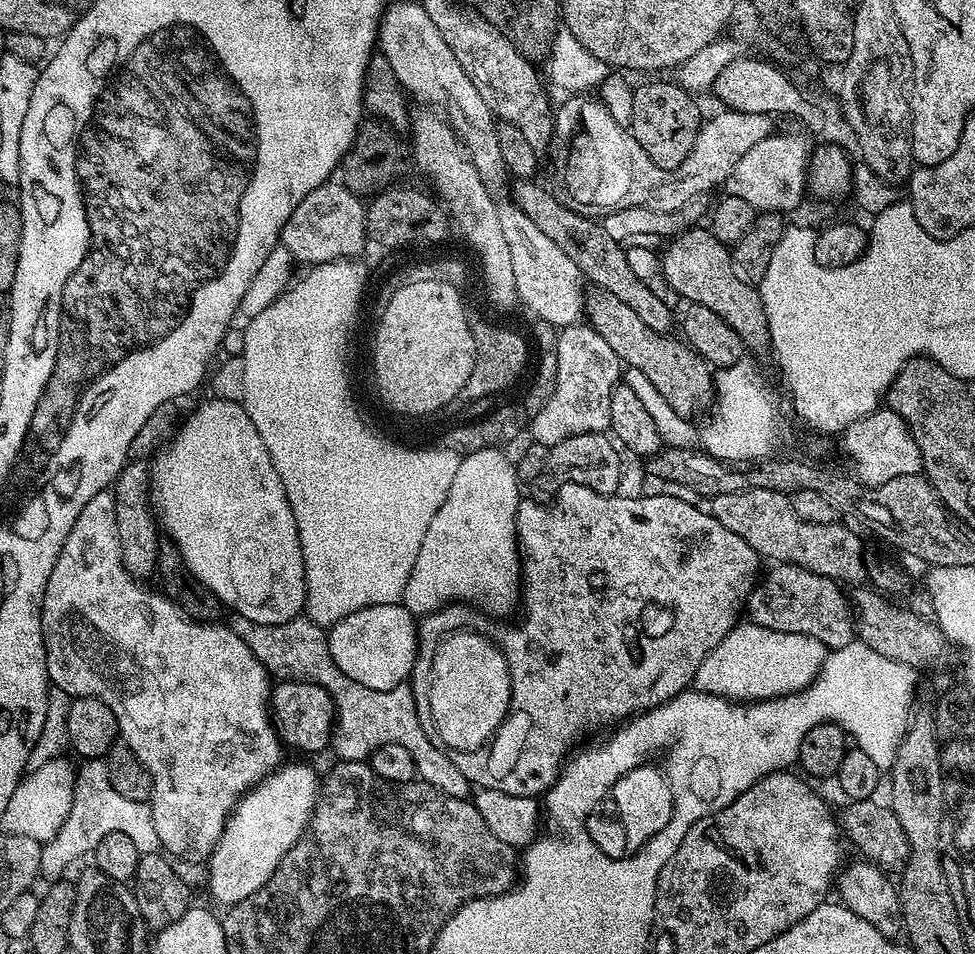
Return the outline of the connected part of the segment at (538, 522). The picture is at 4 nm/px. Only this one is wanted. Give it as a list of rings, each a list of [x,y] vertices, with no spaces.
[[[564,484],[555,493],[554,499],[556,499],[556,501],[554,501],[553,504],[535,504],[534,501],[524,498],[521,499],[520,505],[516,507],[516,547],[520,549],[522,612],[524,608],[524,615],[521,615],[519,619],[516,620],[520,628],[516,628],[516,632],[508,632],[508,652],[512,652],[512,676],[516,676],[516,700],[548,700],[548,722],[546,722],[546,726],[544,726],[544,732],[542,732],[542,730],[534,730],[534,732],[528,736],[528,742],[526,742],[528,748],[524,748],[524,754],[520,756],[514,772],[508,772],[508,774],[502,776],[502,784],[498,784],[498,786],[500,786],[500,790],[506,794],[539,797],[541,794],[547,793],[560,776],[562,761],[573,751],[572,743],[574,743],[579,736],[586,735],[591,728],[596,728],[599,724],[613,723],[612,725],[615,725],[617,722],[627,721],[629,718],[641,712],[649,712],[650,709],[657,708],[659,704],[664,704],[670,698],[674,698],[680,692],[685,691],[685,689],[695,681],[698,666],[702,666],[706,654],[710,654],[710,650],[714,650],[714,646],[718,646],[718,642],[722,642],[722,638],[726,638],[726,634],[730,634],[730,630],[736,627],[738,621],[741,619],[742,613],[745,611],[748,595],[752,593],[753,588],[755,588],[758,583],[758,573],[761,571],[760,564],[762,565],[762,557],[760,557],[743,538],[738,538],[738,534],[726,530],[726,526],[722,526],[722,522],[718,522],[718,518],[714,518],[711,511],[704,509],[703,512],[702,509],[695,508],[695,506],[691,504],[691,502],[693,503],[691,499],[688,499],[689,501],[683,500],[680,496],[620,495],[621,494],[613,494],[604,496],[602,493],[590,490],[581,484]]]

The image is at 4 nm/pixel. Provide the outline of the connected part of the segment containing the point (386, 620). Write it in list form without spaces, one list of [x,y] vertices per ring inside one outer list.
[[[403,603],[364,607],[333,625],[335,665],[348,678],[368,689],[392,690],[411,677],[418,652],[418,636],[415,615]]]

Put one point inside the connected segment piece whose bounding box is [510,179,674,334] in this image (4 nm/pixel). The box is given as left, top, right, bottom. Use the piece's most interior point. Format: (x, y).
(603, 259)

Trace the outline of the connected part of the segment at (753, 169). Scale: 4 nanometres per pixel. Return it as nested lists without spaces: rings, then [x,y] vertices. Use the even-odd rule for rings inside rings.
[[[774,132],[758,142],[734,166],[724,183],[727,195],[745,199],[750,206],[759,213],[779,212],[788,214],[788,211],[799,206],[803,196],[806,196],[809,181],[809,164],[812,155],[805,134],[794,132]]]

